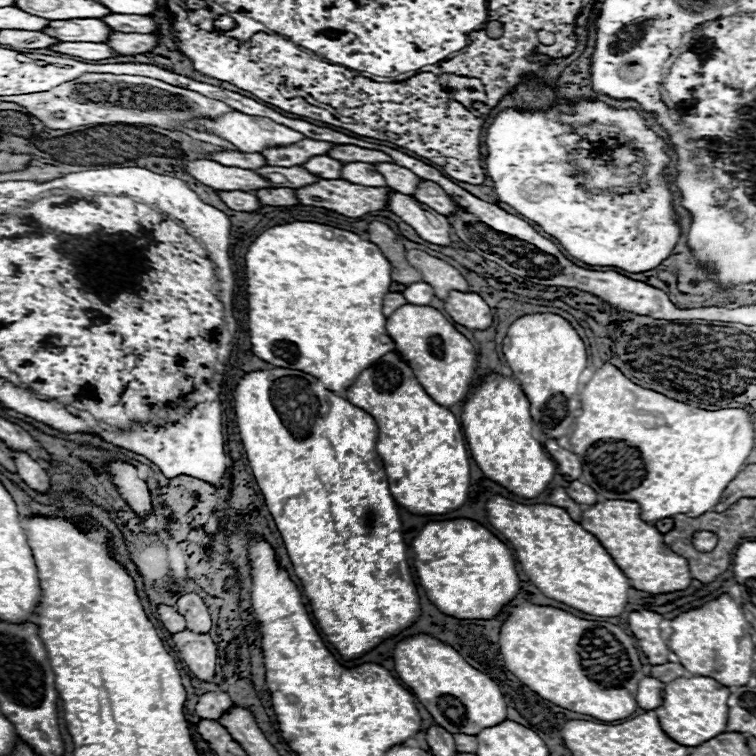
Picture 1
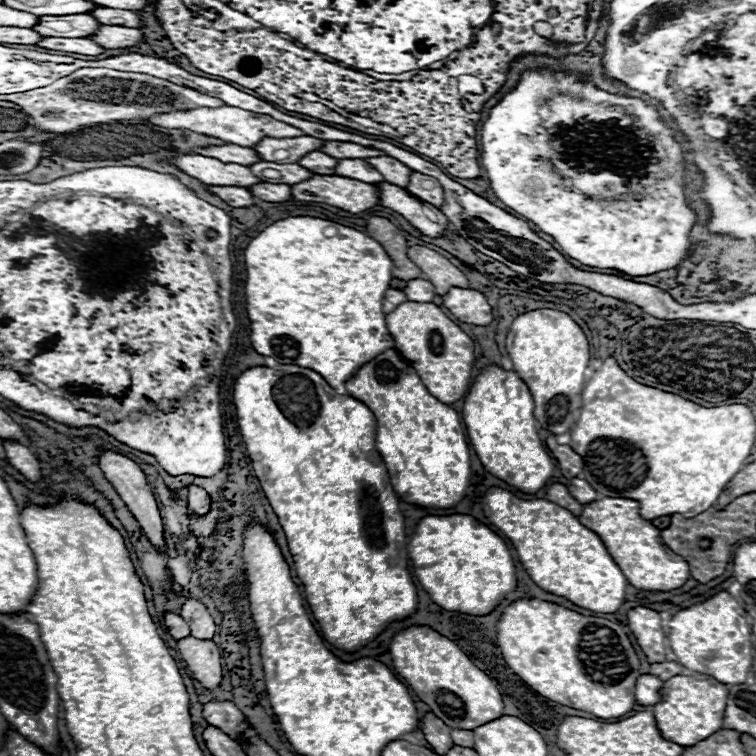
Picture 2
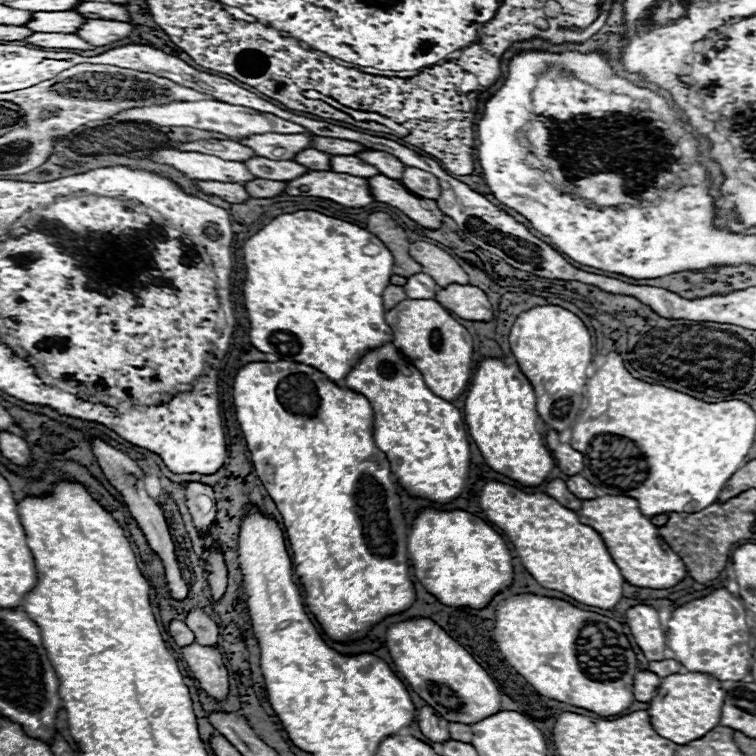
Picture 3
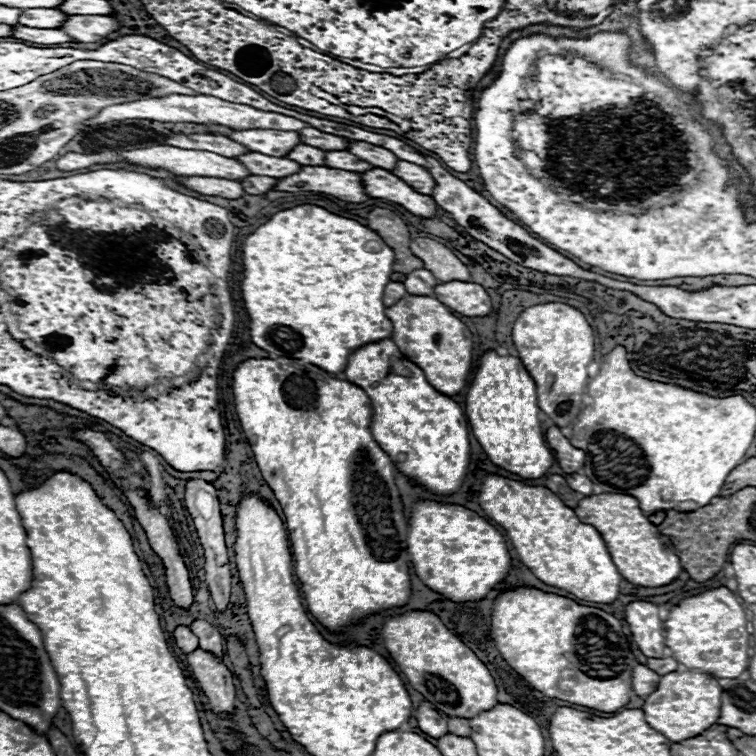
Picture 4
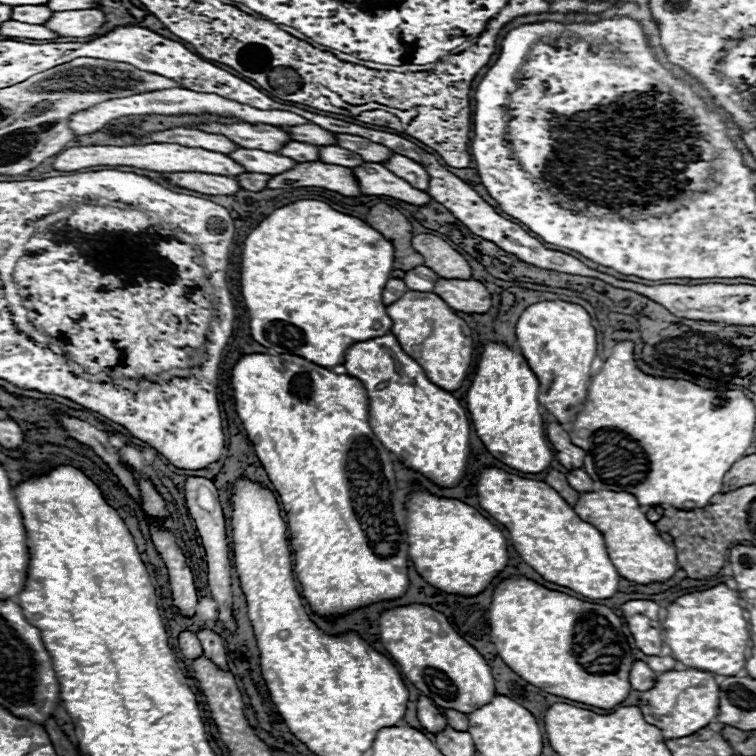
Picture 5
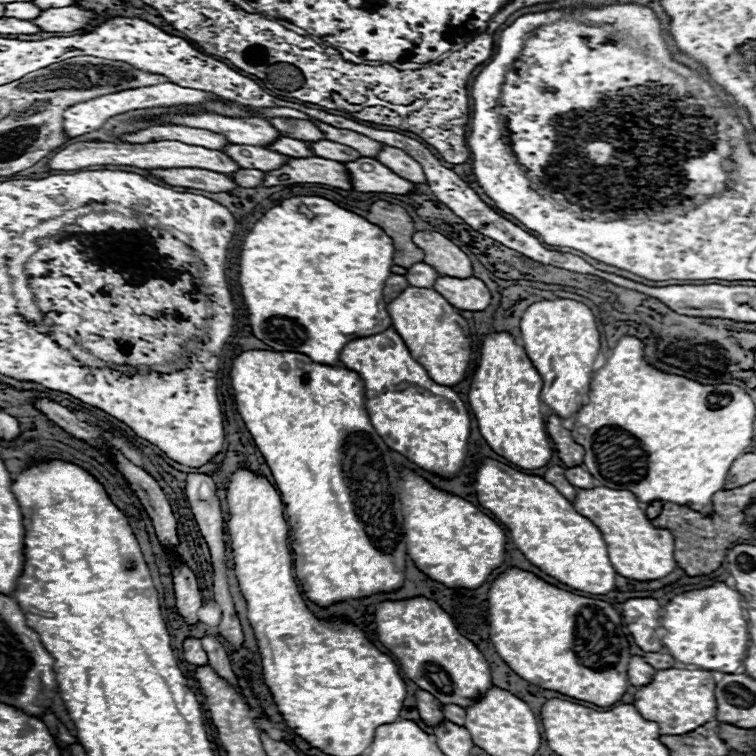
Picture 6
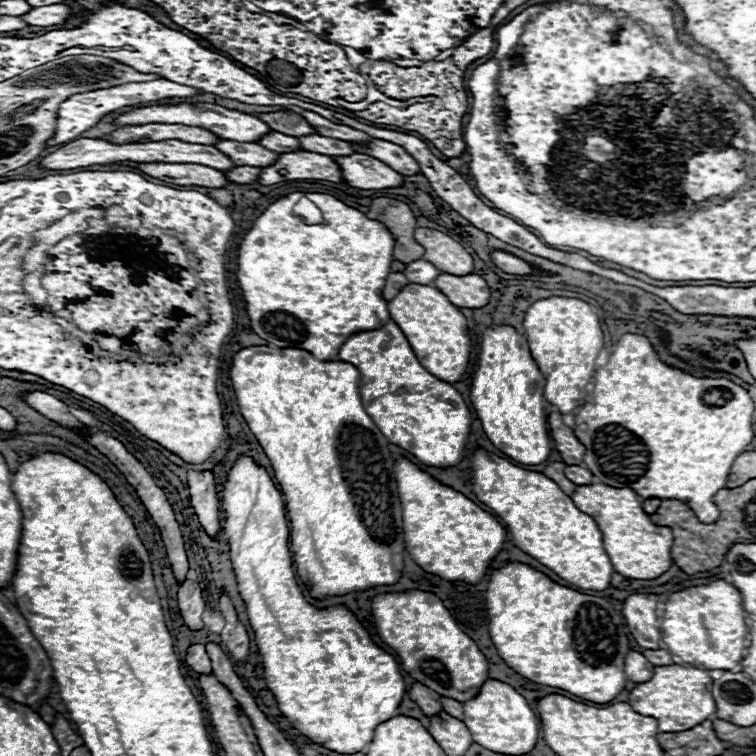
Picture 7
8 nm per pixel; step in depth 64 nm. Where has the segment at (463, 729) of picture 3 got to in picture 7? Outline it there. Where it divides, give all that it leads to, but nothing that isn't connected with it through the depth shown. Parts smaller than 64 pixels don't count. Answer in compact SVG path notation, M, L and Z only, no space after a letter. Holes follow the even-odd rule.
M444 696L440 698L442 700L442 708L448 712L448 714L452 714L454 718L464 718L464 710L462 710L462 704L458 704L458 700L446 700Z

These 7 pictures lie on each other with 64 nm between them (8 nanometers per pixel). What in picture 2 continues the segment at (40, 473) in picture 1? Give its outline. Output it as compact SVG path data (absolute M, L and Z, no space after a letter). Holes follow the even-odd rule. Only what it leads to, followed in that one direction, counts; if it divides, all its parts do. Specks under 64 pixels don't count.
M4 440L2 444L6 444L6 458L8 462L20 470L28 480L38 482L40 480L40 464L36 460L36 456L30 452L28 446L16 442L16 440Z

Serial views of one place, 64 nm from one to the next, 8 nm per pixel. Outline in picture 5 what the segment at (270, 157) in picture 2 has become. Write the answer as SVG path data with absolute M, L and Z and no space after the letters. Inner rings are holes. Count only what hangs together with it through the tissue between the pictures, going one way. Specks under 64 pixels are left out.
M202 122L194 128L200 128L210 134L224 134L234 144L242 148L258 148L264 152L278 152L282 144L290 140L288 132L282 132L280 128L268 126L268 124L222 124L222 122Z

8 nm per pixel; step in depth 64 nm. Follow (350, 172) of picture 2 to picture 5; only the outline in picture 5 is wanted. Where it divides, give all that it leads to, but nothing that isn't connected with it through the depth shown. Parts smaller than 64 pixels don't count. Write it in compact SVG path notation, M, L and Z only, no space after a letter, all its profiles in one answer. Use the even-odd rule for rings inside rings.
M336 144L334 146L318 146L318 152L320 152L320 160L324 160L328 164L346 166L346 168L354 168L364 162L356 152L350 152L346 148L336 146Z

